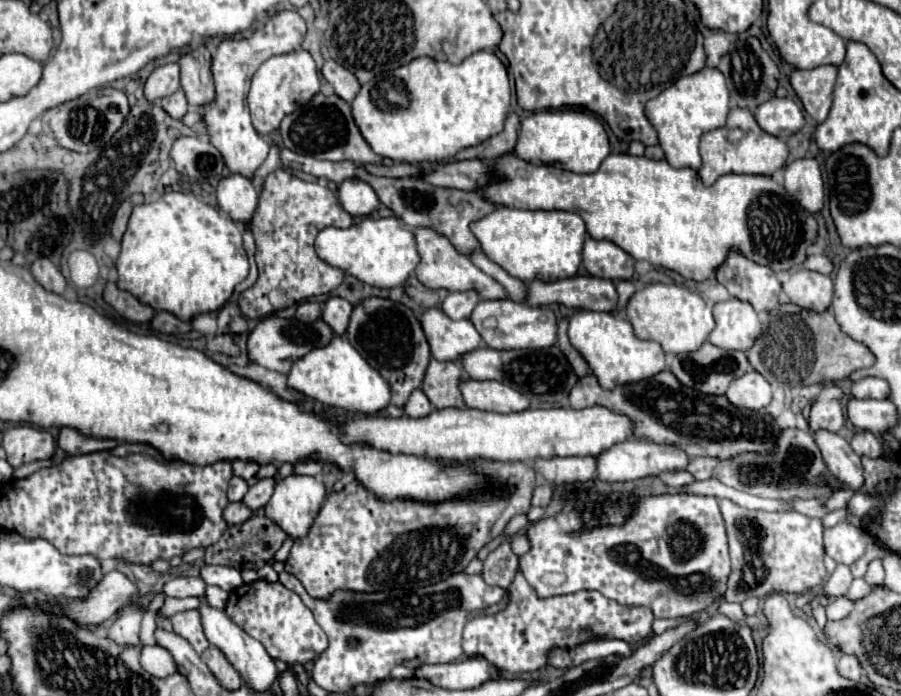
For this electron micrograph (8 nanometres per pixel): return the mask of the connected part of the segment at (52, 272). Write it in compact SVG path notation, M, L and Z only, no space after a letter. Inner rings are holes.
M36 259L36 261L30 265L30 271L32 271L34 279L36 279L46 291L52 291L52 293L58 293L58 295L64 293L64 289L66 289L66 279L64 279L64 275L60 273L60 269L58 269L50 259Z

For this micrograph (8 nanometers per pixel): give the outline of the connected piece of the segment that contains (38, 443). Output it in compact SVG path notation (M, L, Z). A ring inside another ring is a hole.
M32 425L6 429L2 435L2 447L6 451L6 459L14 467L20 467L24 463L38 461L38 459L48 459L56 451L54 437Z

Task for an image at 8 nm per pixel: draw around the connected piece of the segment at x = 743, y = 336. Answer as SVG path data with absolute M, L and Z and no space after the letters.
M728 299L714 305L716 327L708 341L722 349L748 351L760 335L760 321L750 303L740 299Z

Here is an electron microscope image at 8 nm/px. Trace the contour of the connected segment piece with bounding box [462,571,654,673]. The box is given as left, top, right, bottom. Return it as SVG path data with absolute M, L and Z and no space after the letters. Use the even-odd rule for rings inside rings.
M518 571L508 587L510 603L496 615L472 617L464 627L462 649L468 657L484 657L500 671L528 673L548 665L548 653L554 647L572 649L594 639L624 639L638 645L652 635L654 613L648 607L620 605L598 591L576 591L568 595L538 597Z

